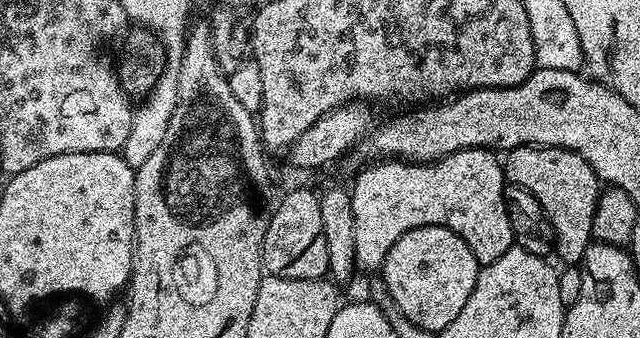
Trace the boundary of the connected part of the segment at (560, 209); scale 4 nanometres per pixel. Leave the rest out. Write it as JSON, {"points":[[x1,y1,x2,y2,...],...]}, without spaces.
{"points":[[526,146,510,148,506,156,509,156,503,160,506,181,527,190,527,194,535,194,539,206,543,206,543,214,549,219,551,244,555,252,557,248,562,265,580,265,593,240,595,206,603,191,596,170,570,148]]}

